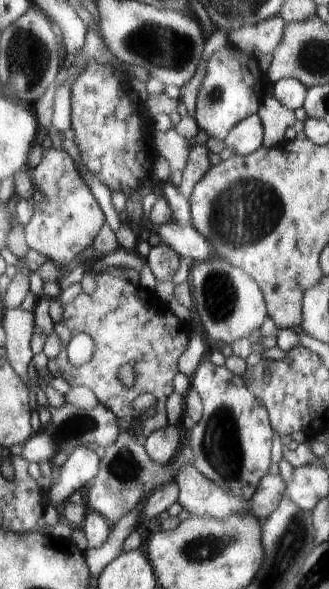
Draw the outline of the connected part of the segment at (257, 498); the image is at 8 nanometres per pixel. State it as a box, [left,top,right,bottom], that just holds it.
[250,475,286,521]

